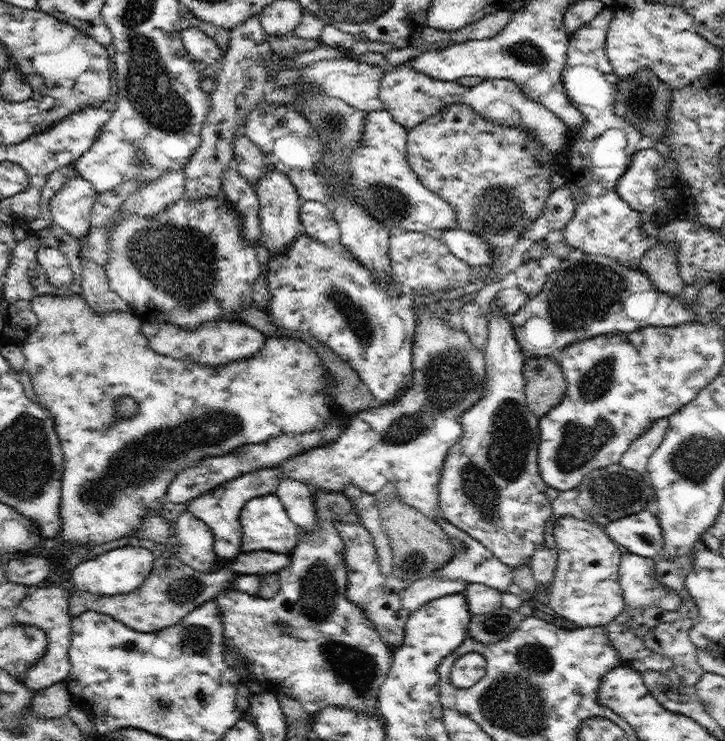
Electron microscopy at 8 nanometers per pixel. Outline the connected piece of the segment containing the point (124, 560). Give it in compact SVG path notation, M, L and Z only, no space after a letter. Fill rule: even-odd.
M126 545L106 551L100 555L84 556L74 563L74 586L76 590L92 594L114 596L134 592L142 586L153 567L154 553L150 549Z

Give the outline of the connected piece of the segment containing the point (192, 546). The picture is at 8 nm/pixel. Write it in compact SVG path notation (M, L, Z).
M186 510L176 520L174 530L179 545L173 556L194 570L210 573L217 563L211 528Z

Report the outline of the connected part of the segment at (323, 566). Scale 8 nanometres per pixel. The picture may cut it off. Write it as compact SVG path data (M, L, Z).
M316 488L313 497L315 507L317 508L314 512L316 512L316 518L318 518L319 521L319 528L313 530L313 532L305 532L305 534L300 535L299 542L288 555L290 564L287 564L286 568L283 568L278 572L280 579L280 589L278 593L268 600L264 600L259 596L249 596L240 591L228 591L227 593L222 591L217 596L219 612L221 612L221 622L223 623L222 631L227 638L226 646L230 647L233 651L236 651L247 660L245 664L237 664L234 668L240 676L252 675L257 681L270 681L270 684L266 686L266 690L270 690L270 692L274 694L284 692L284 694L288 695L290 698L297 700L304 707L304 710L306 710L310 718L314 718L314 715L318 715L318 713L327 706L351 708L351 710L359 710L359 712L373 712L373 710L377 708L379 701L378 693L380 687L386 680L387 672L390 670L394 650L382 640L382 637L378 634L376 625L370 622L369 616L358 605L352 603L346 596L346 589L348 586L347 566L344 558L342 538L340 538L335 527L336 521L346 521L348 524L360 523L360 515L358 515L357 508L344 494L344 491L328 492L327 490L317 490Z

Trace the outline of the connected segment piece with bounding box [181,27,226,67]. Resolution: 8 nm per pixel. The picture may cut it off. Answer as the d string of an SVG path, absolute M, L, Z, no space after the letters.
M186 27L181 33L184 48L196 60L203 62L207 67L222 62L226 50L222 50L208 34L198 27Z

